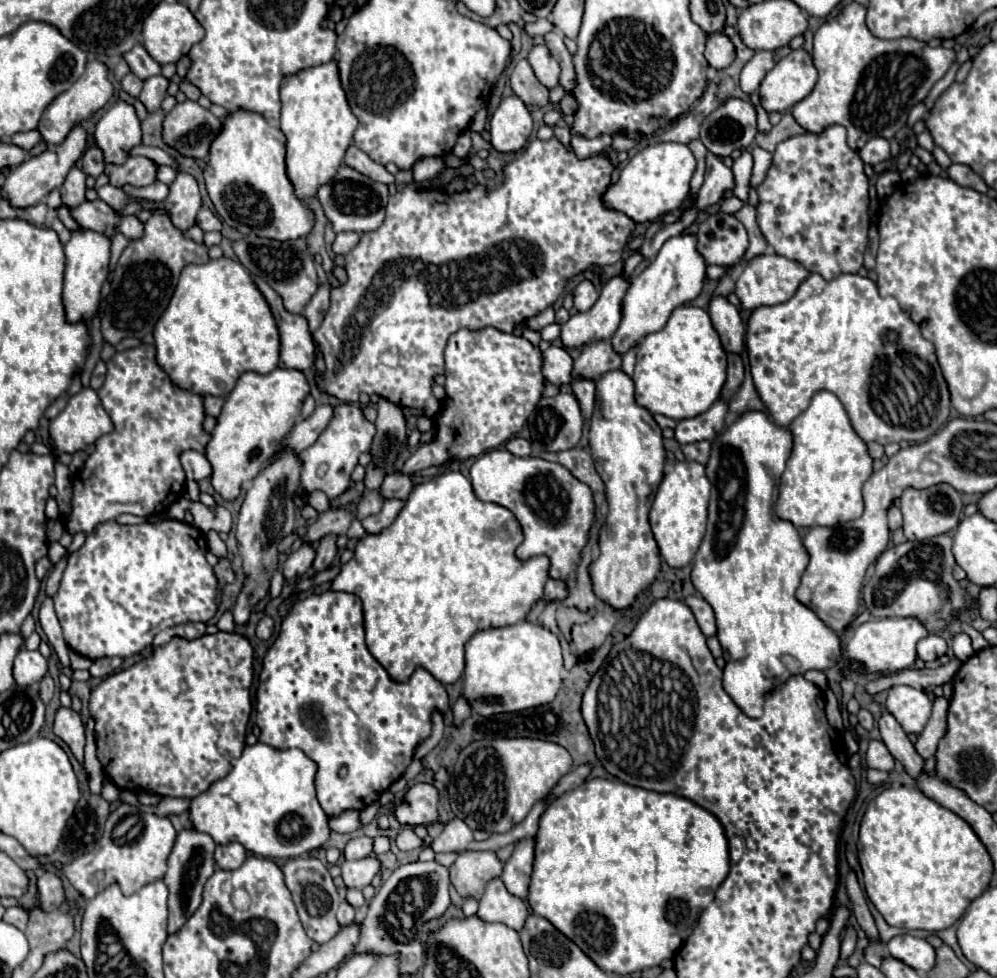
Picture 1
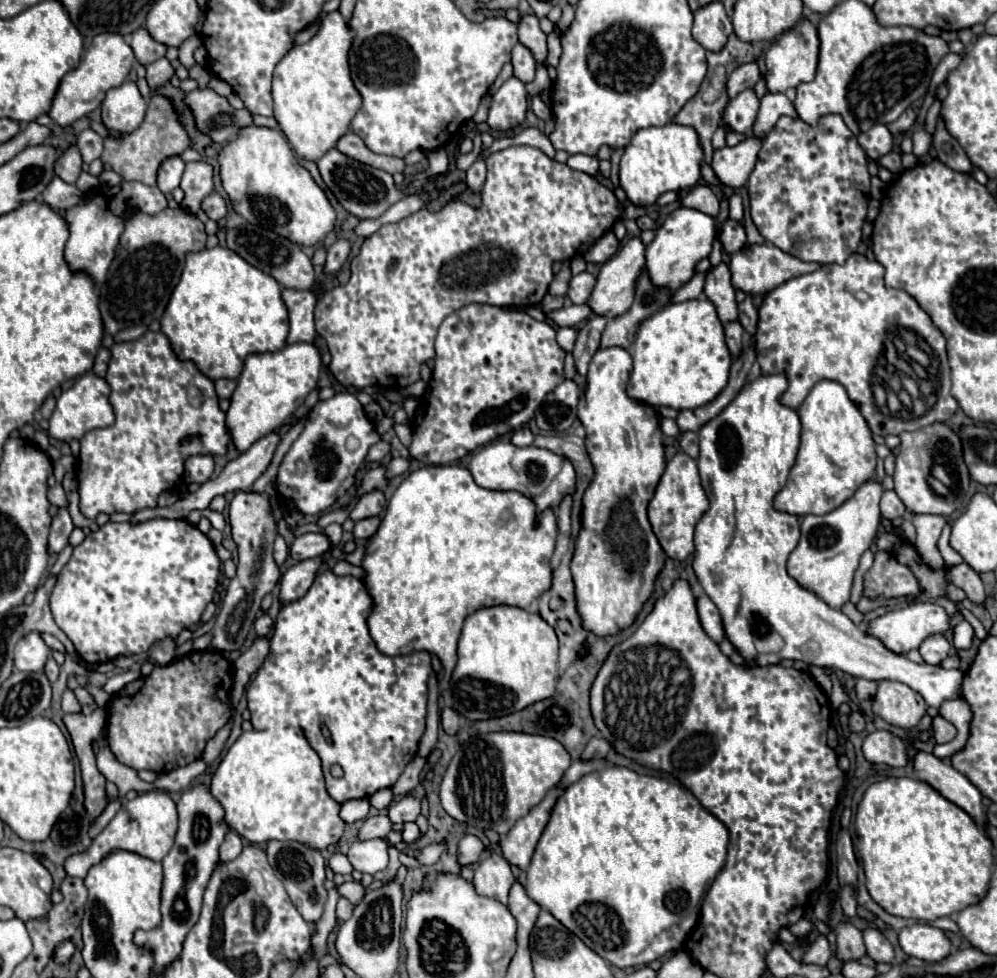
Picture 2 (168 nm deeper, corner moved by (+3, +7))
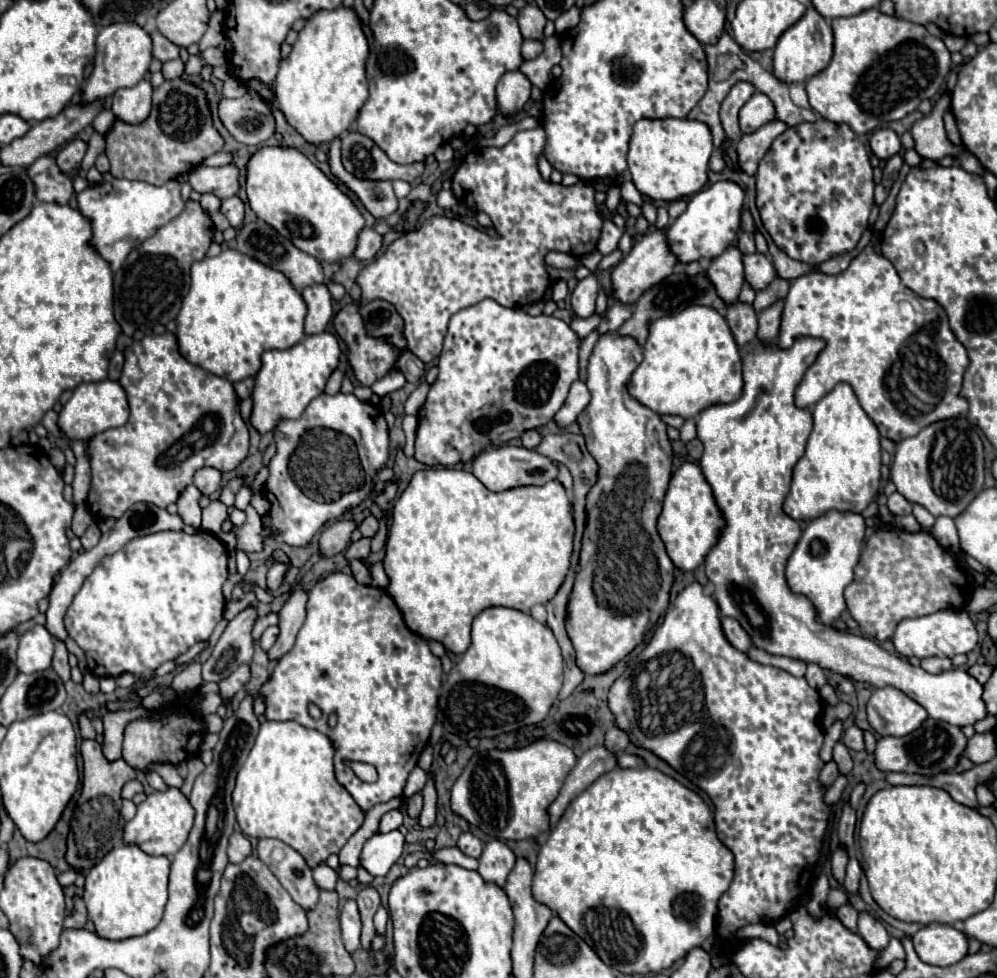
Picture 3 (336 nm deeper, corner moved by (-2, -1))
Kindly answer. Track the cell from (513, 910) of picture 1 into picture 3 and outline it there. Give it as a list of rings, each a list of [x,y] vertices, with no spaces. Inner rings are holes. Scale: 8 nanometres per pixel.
[[[499,839],[485,843],[483,853],[479,857],[479,873],[485,881],[493,881],[497,885],[505,885],[507,875],[515,865],[515,853]]]

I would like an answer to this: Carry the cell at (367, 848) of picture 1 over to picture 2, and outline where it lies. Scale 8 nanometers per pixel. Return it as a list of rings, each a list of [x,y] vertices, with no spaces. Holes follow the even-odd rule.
[[[386,815],[368,817],[358,831],[358,841],[368,841],[368,839],[376,839],[376,837],[384,839],[390,833],[390,829],[392,829],[392,823]]]

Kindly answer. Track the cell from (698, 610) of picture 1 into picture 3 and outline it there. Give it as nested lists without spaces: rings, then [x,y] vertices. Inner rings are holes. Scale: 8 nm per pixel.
[[[723,617],[723,631],[725,631],[725,637],[729,639],[729,643],[739,649],[739,651],[749,651],[753,647],[751,643],[751,637],[745,633],[745,629],[739,625],[737,619],[733,617]]]

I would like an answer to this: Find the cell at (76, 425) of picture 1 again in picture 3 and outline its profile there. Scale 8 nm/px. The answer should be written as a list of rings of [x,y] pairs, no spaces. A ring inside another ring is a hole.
[[[99,381],[99,383],[81,383],[71,399],[65,403],[61,415],[59,415],[59,427],[69,439],[91,439],[93,435],[111,429],[111,427],[121,427],[129,419],[129,403],[127,403],[127,393],[119,385],[119,381]]]

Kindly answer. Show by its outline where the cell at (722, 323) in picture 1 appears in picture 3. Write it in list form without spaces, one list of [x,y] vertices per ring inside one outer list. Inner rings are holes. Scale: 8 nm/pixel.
[[[727,247],[719,257],[711,259],[707,269],[709,279],[717,287],[725,303],[735,303],[743,285],[743,253],[737,247]]]

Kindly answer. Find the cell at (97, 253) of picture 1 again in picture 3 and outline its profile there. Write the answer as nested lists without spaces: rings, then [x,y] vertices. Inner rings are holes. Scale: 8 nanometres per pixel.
[[[111,179],[99,185],[91,185],[75,195],[79,211],[91,219],[93,239],[91,245],[101,253],[105,261],[109,261],[111,269],[121,269],[125,257],[141,245],[147,237],[151,237],[159,227],[177,217],[185,203],[181,199],[181,183],[177,179],[169,179],[165,185],[149,185],[145,181],[129,181],[129,179]]]

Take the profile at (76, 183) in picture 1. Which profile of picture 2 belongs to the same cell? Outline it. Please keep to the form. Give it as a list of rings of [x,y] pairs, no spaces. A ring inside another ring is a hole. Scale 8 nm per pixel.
[[[76,145],[70,147],[70,149],[66,149],[66,151],[60,155],[60,159],[54,163],[54,169],[56,169],[56,175],[58,175],[62,181],[66,181],[66,183],[76,183],[76,179],[78,179],[80,173],[82,173],[82,157],[80,157]]]

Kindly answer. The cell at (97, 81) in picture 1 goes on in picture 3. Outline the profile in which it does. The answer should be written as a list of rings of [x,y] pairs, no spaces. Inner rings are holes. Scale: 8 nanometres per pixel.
[[[123,21],[123,23],[113,23],[103,27],[97,35],[97,55],[93,61],[95,69],[83,89],[83,101],[89,103],[95,99],[105,99],[107,95],[113,95],[119,87],[137,85],[145,77],[151,65],[153,59],[151,47],[153,47],[151,35],[135,21]]]

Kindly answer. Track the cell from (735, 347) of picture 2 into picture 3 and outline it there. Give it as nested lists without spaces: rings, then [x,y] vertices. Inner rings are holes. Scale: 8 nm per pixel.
[[[737,301],[729,307],[729,313],[725,319],[727,319],[727,323],[733,331],[733,337],[739,345],[749,345],[755,341],[755,337],[757,337],[757,313],[755,313],[753,305]]]

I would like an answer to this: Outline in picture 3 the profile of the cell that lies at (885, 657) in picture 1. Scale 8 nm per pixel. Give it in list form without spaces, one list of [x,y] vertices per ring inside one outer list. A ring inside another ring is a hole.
[[[945,609],[937,611],[925,617],[915,617],[915,619],[905,619],[897,625],[893,643],[897,653],[905,657],[953,657],[957,653],[969,653],[977,647],[979,643],[979,633],[975,629],[975,623],[963,609]]]

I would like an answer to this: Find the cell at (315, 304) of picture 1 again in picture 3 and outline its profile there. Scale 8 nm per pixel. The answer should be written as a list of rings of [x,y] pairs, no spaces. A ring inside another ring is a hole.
[[[373,227],[363,229],[363,233],[359,235],[357,249],[355,249],[355,257],[363,261],[371,261],[375,253],[381,249],[381,243],[383,243],[383,235],[379,235]]]

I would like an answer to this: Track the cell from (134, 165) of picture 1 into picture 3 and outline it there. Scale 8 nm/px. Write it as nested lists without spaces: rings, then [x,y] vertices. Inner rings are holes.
[[[167,79],[153,91],[151,115],[137,125],[129,125],[115,119],[113,127],[105,133],[105,153],[111,161],[111,175],[119,179],[137,179],[151,185],[163,185],[165,181],[191,173],[209,155],[223,149],[225,141],[213,127],[207,95],[201,87],[177,79]]]

